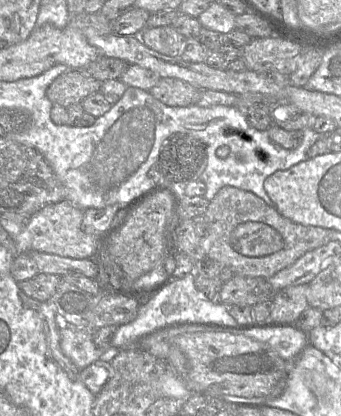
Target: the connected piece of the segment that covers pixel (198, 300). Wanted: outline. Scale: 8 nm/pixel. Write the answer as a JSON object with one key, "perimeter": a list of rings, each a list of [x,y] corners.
{"perimeter":[[[189,273],[180,279],[169,280],[152,300],[147,304],[140,304],[137,317],[133,321],[116,328],[110,345],[121,350],[137,336],[177,320],[212,321],[232,328],[241,327],[230,315],[226,305],[219,301],[209,300],[196,288],[194,279],[194,274]]]}

